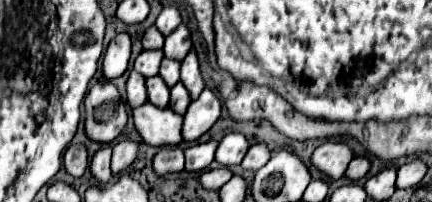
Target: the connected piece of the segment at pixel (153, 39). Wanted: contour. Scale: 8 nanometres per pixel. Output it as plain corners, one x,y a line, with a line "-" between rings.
151,26
145,36
143,36
143,48
151,50
151,48
163,48
163,42
165,42
165,36
155,28

